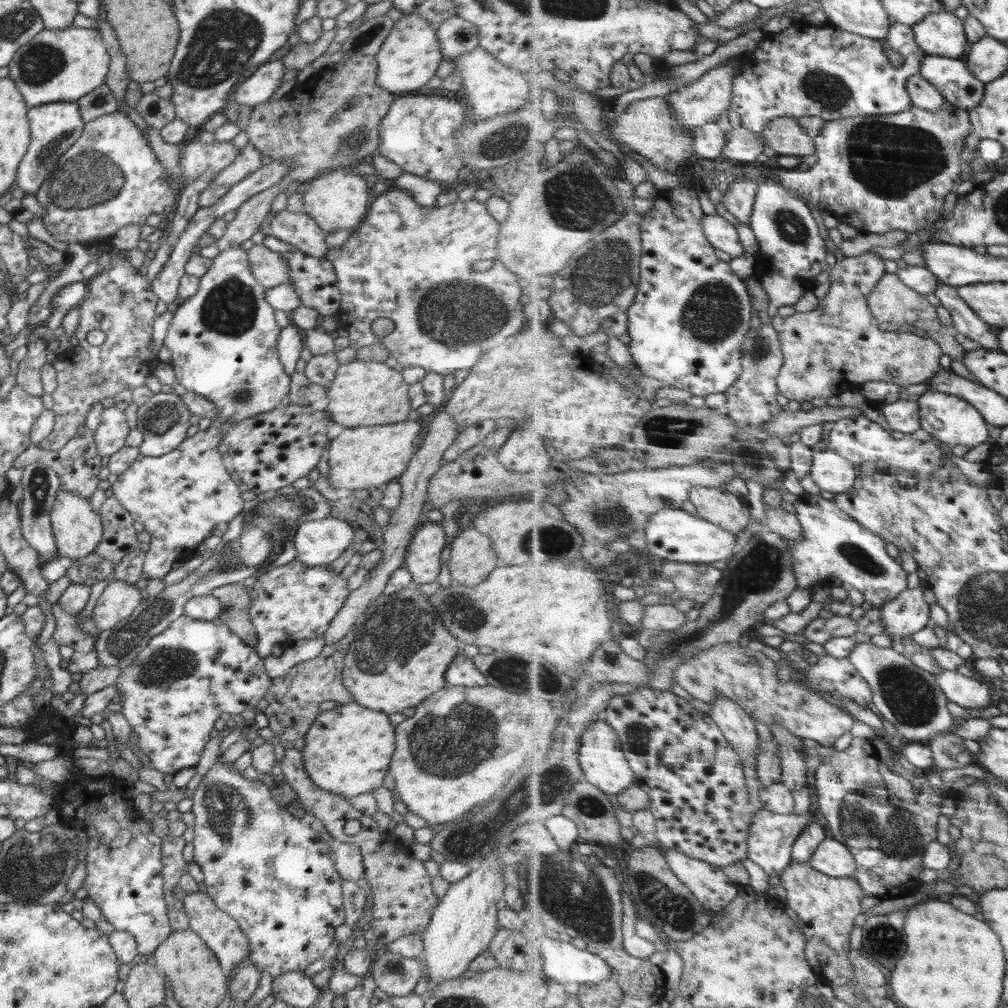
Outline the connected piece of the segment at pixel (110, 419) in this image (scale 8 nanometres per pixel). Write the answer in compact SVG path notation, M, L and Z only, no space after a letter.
M115 406L105 408L101 415L100 426L93 432L98 454L112 456L118 452L126 445L125 439L130 430L124 411Z

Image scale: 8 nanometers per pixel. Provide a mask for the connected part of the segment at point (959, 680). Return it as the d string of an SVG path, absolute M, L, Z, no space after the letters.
M944 670L937 679L951 702L976 709L994 706L992 688L984 680L964 676L954 670Z

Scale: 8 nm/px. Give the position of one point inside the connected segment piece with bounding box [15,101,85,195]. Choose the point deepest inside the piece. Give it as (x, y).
(54, 127)

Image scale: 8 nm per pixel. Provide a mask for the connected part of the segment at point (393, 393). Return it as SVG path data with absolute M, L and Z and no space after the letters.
M354 359L347 364L339 365L337 368L334 380L327 388L327 398L329 400L327 412L329 412L331 420L346 428L399 423L406 420L408 413L413 409L410 406L408 389L409 384L404 381L401 371L397 371L397 368L388 367L384 362Z

